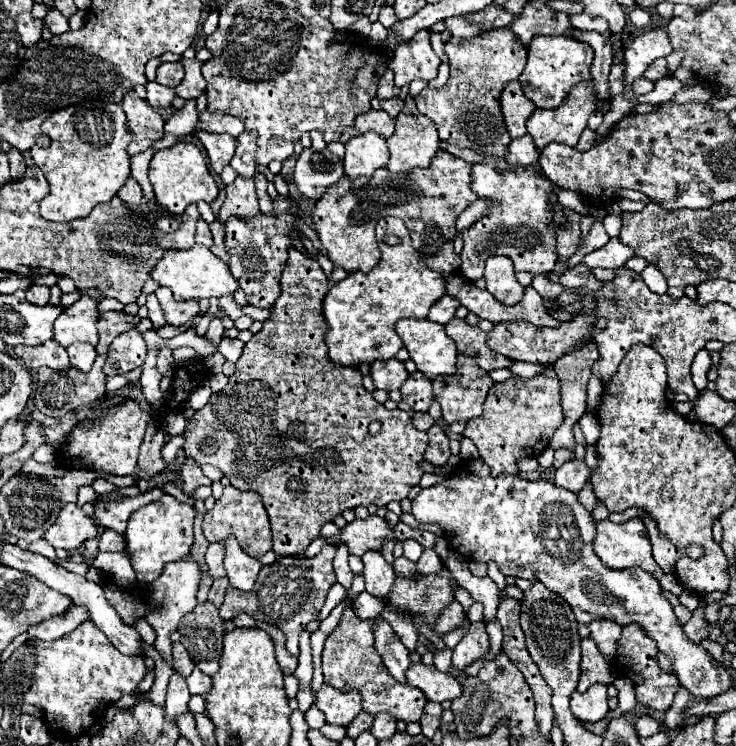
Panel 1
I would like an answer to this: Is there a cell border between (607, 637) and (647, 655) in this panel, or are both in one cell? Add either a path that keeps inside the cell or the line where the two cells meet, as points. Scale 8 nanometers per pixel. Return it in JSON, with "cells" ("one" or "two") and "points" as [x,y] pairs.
{"cells":"two","points":[[612,663],[614,663],[614,657],[616,657],[616,653],[618,653],[617,644],[618,639],[621,637],[622,627]]}

